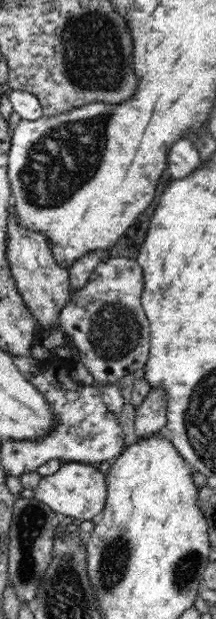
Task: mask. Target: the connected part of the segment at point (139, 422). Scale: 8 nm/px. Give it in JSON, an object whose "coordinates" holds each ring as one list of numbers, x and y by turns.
{"coordinates":[[152,387,138,407,135,416,136,438,143,439,165,433,167,423,166,391,162,387]]}

